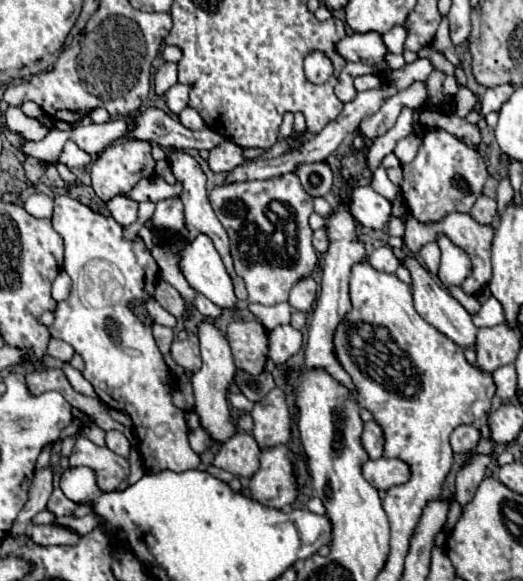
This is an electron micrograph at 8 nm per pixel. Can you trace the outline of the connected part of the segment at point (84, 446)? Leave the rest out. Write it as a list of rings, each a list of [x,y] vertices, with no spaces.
[[[78,435],[74,451],[70,455],[70,467],[90,467],[96,475],[100,491],[114,491],[120,481],[130,473],[126,459],[118,457],[106,447],[94,445],[88,437]]]

